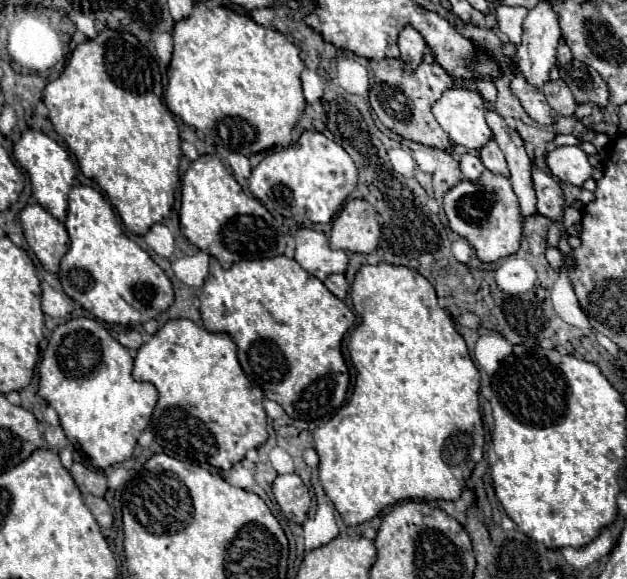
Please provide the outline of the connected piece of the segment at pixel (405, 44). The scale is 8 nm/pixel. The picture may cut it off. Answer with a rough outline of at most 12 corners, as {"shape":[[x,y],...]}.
{"shape":[[405,26],[399,32],[399,50],[413,70],[427,50],[423,36]]}

